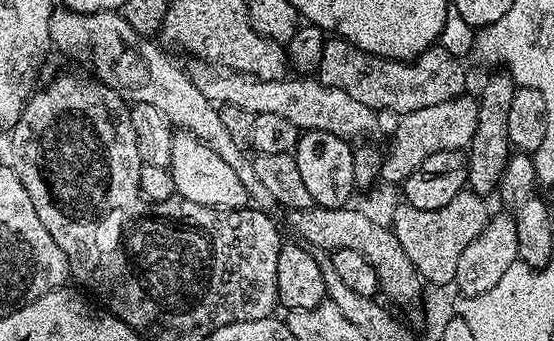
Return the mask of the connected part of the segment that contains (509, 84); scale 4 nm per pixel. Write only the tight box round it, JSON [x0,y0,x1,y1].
[465,72,517,196]

